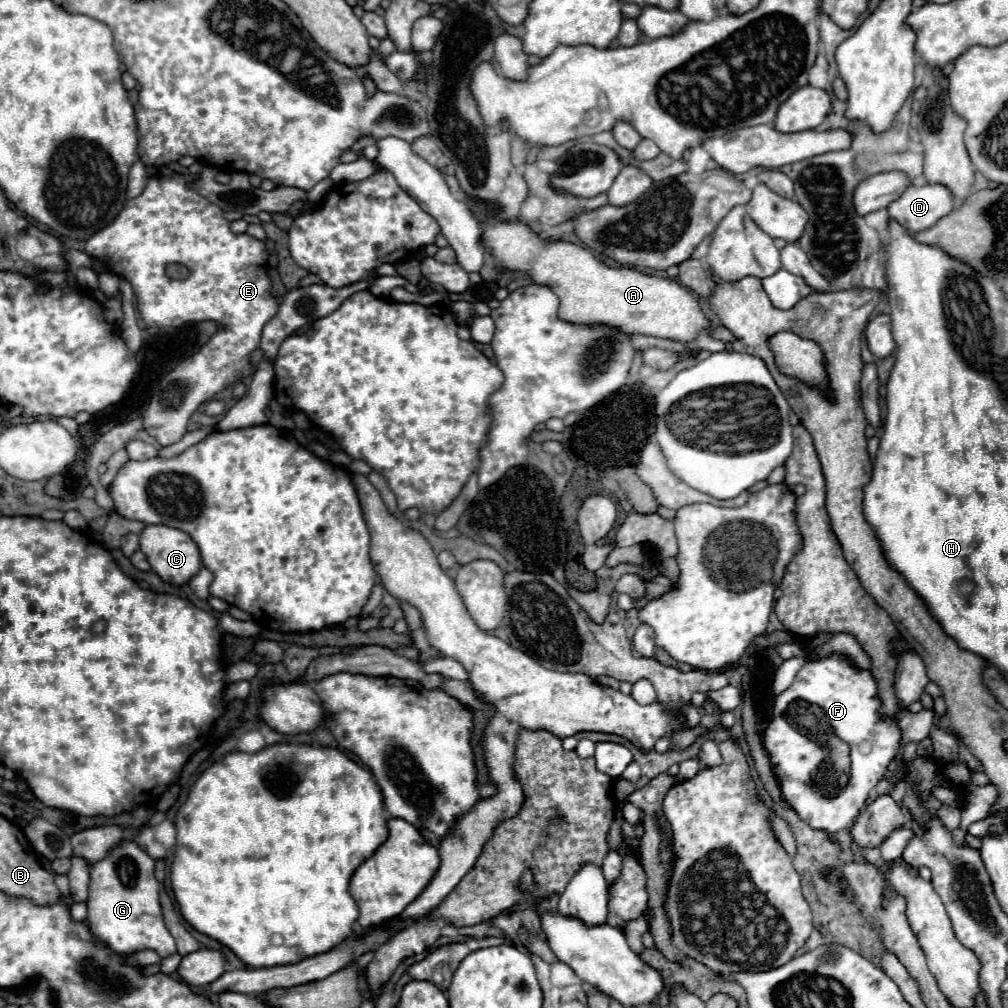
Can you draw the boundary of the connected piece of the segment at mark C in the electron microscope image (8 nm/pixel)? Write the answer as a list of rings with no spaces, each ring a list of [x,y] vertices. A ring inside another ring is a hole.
[[[145,526],[145,530],[141,532],[141,552],[147,556],[153,572],[167,584],[171,586],[181,586],[185,582],[189,582],[199,570],[201,570],[201,556],[199,556],[199,548],[197,544],[191,540],[189,534],[171,528],[171,526]]]

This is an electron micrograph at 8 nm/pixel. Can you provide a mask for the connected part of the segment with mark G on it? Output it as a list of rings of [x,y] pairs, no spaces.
[[[119,842],[107,858],[91,866],[91,884],[87,900],[87,926],[97,942],[105,944],[119,956],[141,950],[155,950],[161,958],[175,954],[175,940],[165,928],[159,890],[161,884],[153,874],[155,860],[135,842]]]

